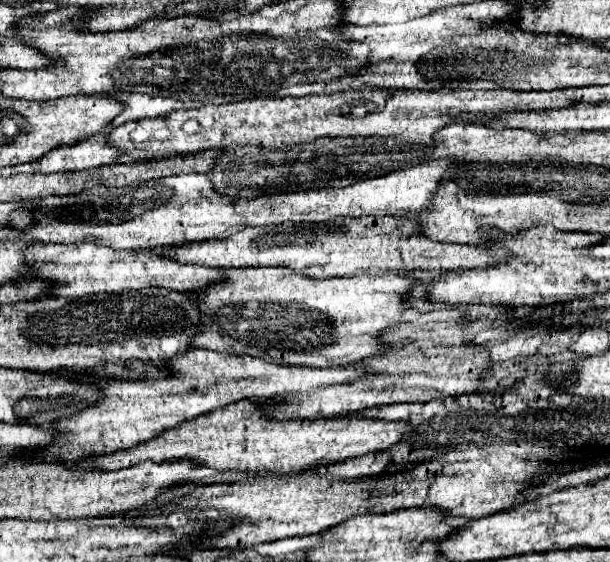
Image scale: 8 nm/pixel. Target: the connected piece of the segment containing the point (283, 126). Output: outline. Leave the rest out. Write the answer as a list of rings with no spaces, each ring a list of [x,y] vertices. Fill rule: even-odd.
[[[379,88],[379,90],[347,90],[337,94],[311,94],[305,98],[255,98],[223,106],[203,106],[197,110],[179,110],[161,118],[145,118],[137,122],[127,122],[115,128],[109,136],[109,144],[121,150],[153,150],[153,152],[203,152],[207,148],[223,148],[225,152],[217,158],[213,170],[209,172],[211,182],[221,194],[255,198],[261,194],[295,192],[309,188],[327,186],[347,186],[357,180],[375,178],[405,166],[415,166],[429,160],[429,146],[433,146],[433,134],[449,124],[461,122],[457,114],[481,116],[481,110],[491,110],[493,114],[509,114],[517,110],[541,112],[547,108],[563,108],[573,102],[585,102],[579,88],[553,90],[553,92],[515,92],[515,90],[399,90],[399,88]],[[191,122],[197,122],[193,130]]]

